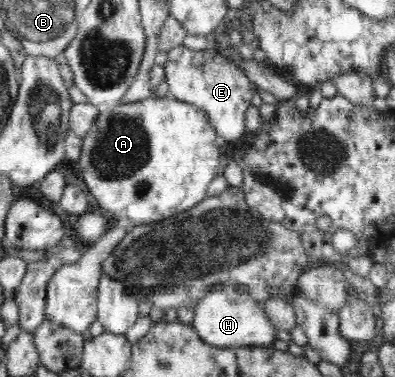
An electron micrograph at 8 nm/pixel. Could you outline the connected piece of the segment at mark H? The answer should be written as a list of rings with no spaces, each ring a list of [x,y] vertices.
[[[215,283],[201,299],[191,307],[194,321],[191,327],[208,344],[224,348],[239,346],[272,345],[277,339],[277,328],[267,318],[265,310],[251,294],[239,293],[233,283]]]

